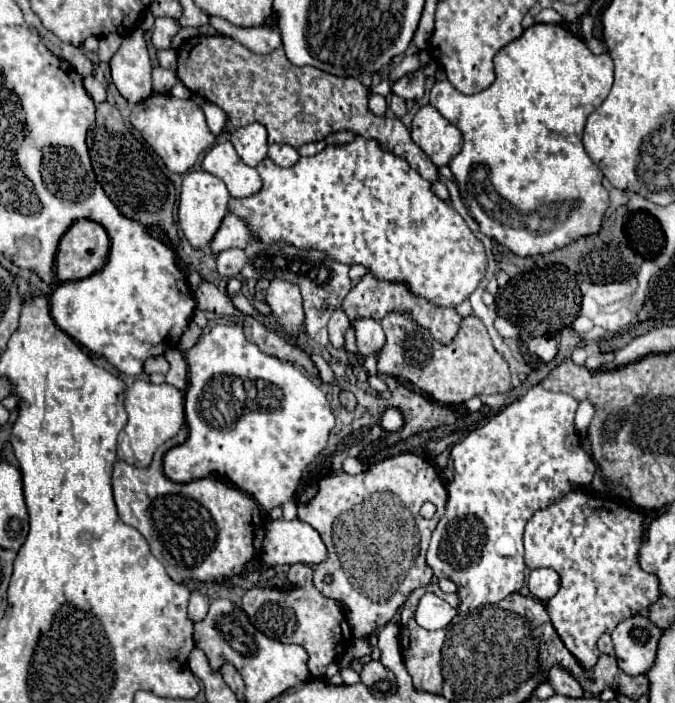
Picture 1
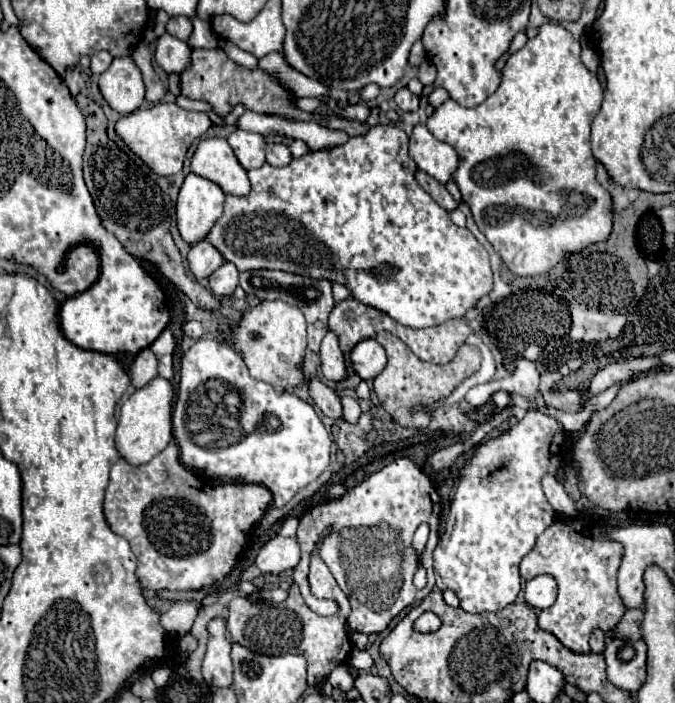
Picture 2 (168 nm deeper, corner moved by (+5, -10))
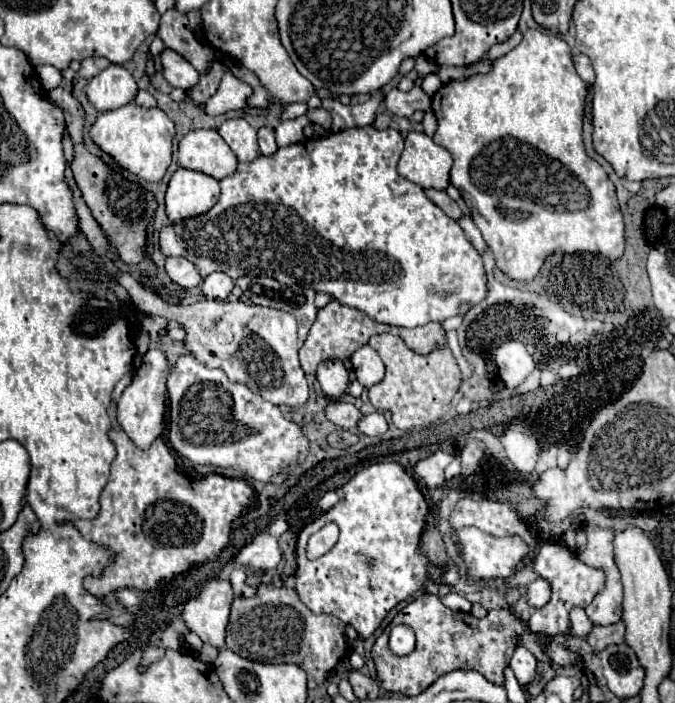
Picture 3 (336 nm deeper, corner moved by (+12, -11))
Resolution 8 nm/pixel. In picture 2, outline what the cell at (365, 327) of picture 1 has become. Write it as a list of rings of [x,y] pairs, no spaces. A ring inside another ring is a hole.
[[[367,338],[351,350],[351,366],[363,380],[373,380],[385,364],[385,350],[375,338]]]

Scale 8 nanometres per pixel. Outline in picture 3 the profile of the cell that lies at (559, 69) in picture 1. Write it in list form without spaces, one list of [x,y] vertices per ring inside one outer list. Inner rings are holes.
[[[528,29],[522,43],[510,53],[498,57],[488,73],[470,75],[460,81],[444,83],[432,95],[432,109],[438,119],[438,131],[434,143],[444,147],[452,159],[450,183],[470,195],[476,211],[486,219],[488,227],[480,227],[484,241],[488,243],[496,267],[508,277],[518,281],[530,281],[540,271],[544,259],[554,253],[598,253],[608,259],[620,259],[624,253],[624,217],[616,199],[616,187],[608,179],[602,165],[588,157],[582,141],[582,115],[584,115],[586,83],[578,77],[570,47],[552,33],[542,33],[538,29]],[[526,145],[534,151],[558,161],[560,171],[544,165],[532,169],[526,161]]]

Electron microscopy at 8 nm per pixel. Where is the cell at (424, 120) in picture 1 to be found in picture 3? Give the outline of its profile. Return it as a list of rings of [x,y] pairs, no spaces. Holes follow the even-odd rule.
[[[412,131],[406,137],[406,147],[398,161],[398,173],[402,177],[420,185],[422,189],[446,189],[450,185],[450,177],[448,177],[450,167],[452,167],[452,155],[444,147],[436,145],[426,133]]]

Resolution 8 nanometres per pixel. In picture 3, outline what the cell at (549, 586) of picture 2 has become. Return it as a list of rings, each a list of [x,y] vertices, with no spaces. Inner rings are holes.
[[[536,579],[528,587],[528,605],[544,607],[550,599],[550,583],[546,579]]]

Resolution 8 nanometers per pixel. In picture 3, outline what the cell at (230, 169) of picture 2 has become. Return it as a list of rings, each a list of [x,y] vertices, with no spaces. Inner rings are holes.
[[[194,129],[178,143],[178,165],[224,179],[236,171],[236,155],[216,129]]]

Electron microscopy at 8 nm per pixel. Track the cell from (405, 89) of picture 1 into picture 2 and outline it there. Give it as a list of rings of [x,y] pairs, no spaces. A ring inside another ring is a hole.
[[[407,86],[399,88],[397,94],[393,96],[393,100],[397,102],[397,106],[399,106],[401,110],[409,110],[409,112],[413,112],[413,110],[419,108],[419,96],[415,96],[413,92],[409,92]]]

